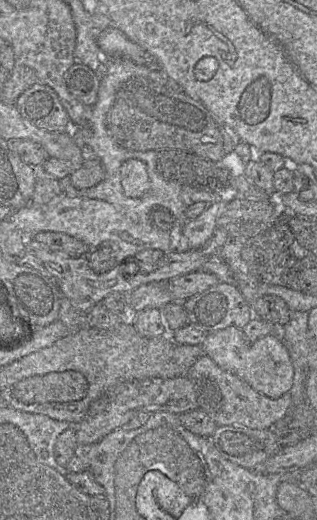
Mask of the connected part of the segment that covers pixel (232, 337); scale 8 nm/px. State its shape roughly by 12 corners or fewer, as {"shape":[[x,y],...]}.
{"shape":[[229,326],[201,348],[220,368],[276,399],[293,386],[275,333],[249,342]]}

